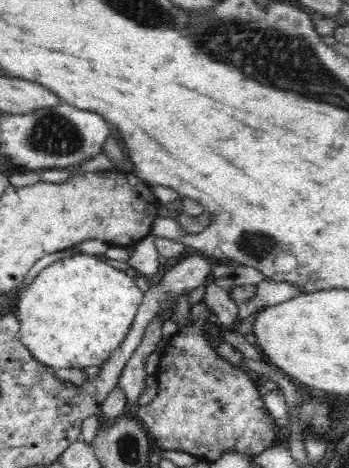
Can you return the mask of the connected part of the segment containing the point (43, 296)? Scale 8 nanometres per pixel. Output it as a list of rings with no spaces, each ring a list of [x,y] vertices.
[[[75,253],[69,258],[56,260],[38,272],[38,276],[21,293],[16,303],[20,342],[26,346],[36,361],[56,370],[62,367],[85,369],[91,365],[100,368],[128,336],[144,294],[133,277],[98,260],[96,256]]]

